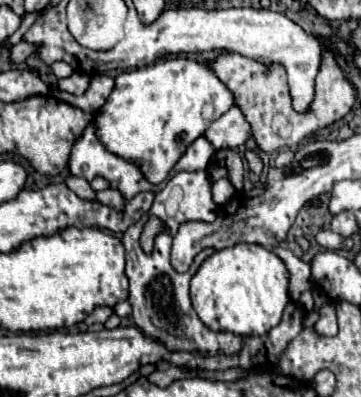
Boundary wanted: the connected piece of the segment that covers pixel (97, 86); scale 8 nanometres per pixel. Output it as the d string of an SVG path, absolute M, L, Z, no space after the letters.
M96 74L96 76L92 76L90 86L82 96L74 96L74 94L62 92L58 88L52 88L52 94L64 102L88 112L88 114L96 114L104 106L106 98L110 96L112 90L114 90L114 78L104 76L104 74Z

